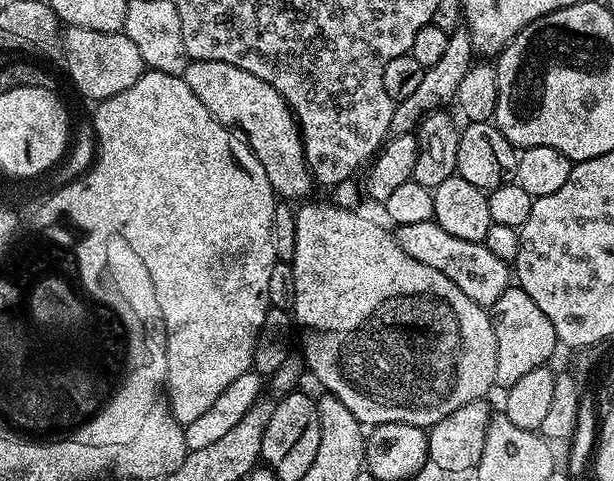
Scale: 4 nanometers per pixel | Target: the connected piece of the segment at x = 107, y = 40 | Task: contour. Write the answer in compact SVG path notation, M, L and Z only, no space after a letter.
M67 27L61 33L61 51L66 51L66 72L70 75L70 80L74 83L74 88L82 96L87 96L93 102L101 102L128 90L128 86L133 86L143 72L147 71L144 58L140 58L140 50L136 50L136 45L132 43L132 38L128 38L126 33L101 32L100 30L88 30L87 28Z

